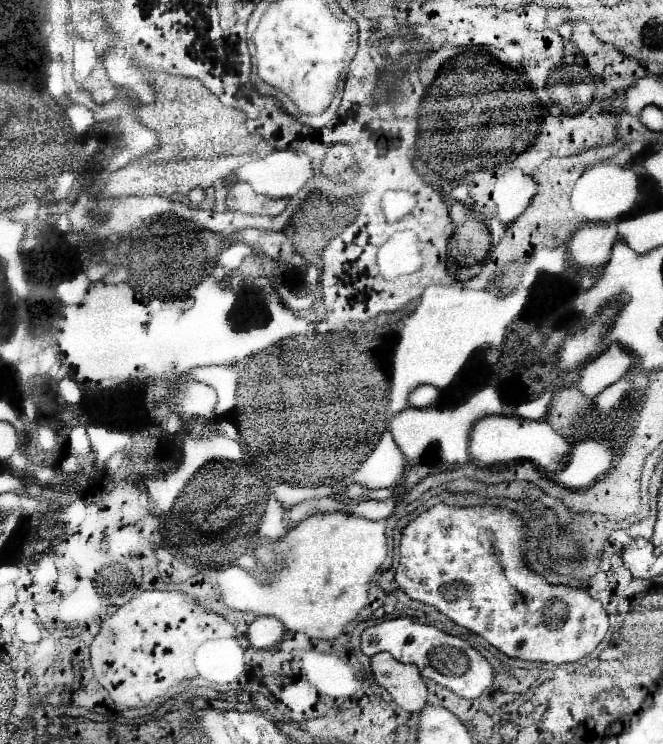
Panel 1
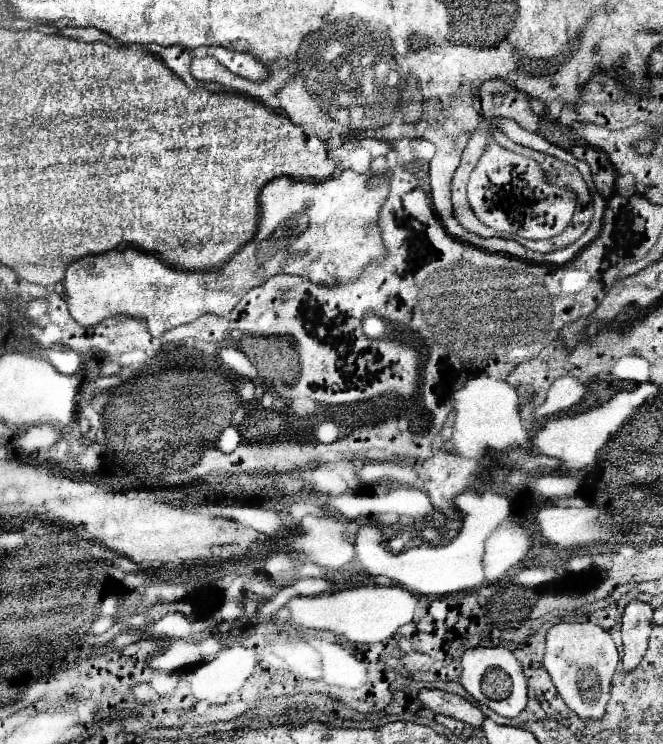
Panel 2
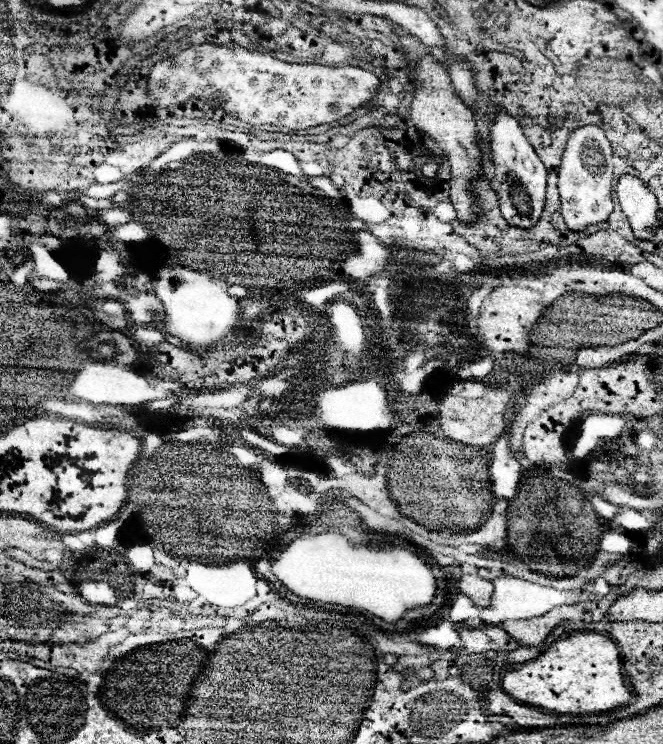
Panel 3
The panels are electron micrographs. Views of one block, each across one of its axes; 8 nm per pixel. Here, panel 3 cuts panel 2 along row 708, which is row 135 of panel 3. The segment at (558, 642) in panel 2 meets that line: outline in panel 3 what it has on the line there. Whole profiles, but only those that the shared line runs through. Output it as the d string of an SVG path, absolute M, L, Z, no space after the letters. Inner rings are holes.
M582 126L570 134L562 164L558 170L558 190L562 216L572 232L582 232L592 224L602 224L612 214L612 148L598 126Z

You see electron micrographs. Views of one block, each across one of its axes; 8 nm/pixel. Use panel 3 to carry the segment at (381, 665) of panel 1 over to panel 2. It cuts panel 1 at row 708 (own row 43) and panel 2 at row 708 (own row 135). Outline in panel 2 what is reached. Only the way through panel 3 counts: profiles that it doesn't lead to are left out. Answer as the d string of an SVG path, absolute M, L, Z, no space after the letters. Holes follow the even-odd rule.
M424 688L418 692L416 698L424 708L432 710L434 714L444 714L444 716L450 716L456 720L464 720L466 724L476 726L476 728L482 726L484 714L480 712L480 708L472 706L462 696L456 696L456 694L450 694L444 690L436 690L436 688Z

